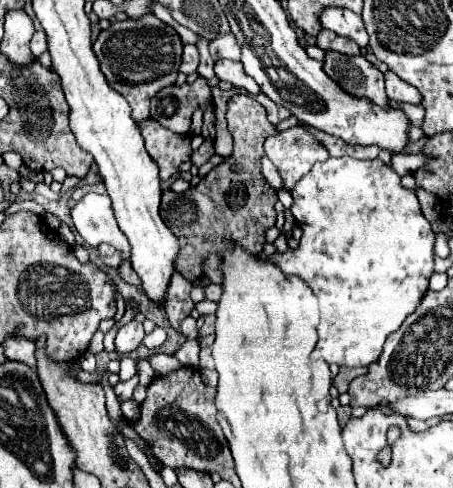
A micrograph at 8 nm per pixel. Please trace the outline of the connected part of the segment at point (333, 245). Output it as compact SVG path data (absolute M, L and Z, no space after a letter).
M329 157L327 161L323 163L315 163L313 169L303 175L299 179L299 183L293 187L291 191L293 195L293 207L291 207L291 213L295 217L295 221L299 223L299 227L303 229L303 237L299 241L299 247L297 249L289 249L285 253L277 253L273 255L271 259L281 267L281 271L285 271L287 275L297 275L301 277L311 289L313 293L317 295L319 303L321 303L321 323L317 327L319 331L319 341L317 341L317 355L323 357L329 365L335 363L335 365L345 365L345 367L365 367L369 363L373 363L375 359L379 359L379 353L383 349L383 343L385 339L397 331L401 327L401 323L421 305L423 301L423 295L427 293L429 289L429 277L433 273L433 239L435 239L435 233L433 233L433 227L431 223L423 217L421 213L421 205L415 197L413 191L405 189L401 185L401 177L387 165L383 165L381 161L357 161L353 157Z

